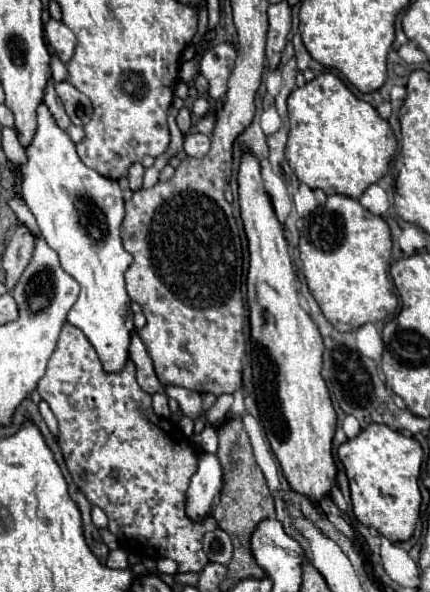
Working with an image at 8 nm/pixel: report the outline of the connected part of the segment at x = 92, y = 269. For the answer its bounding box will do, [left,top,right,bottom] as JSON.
[22,103,134,373]

